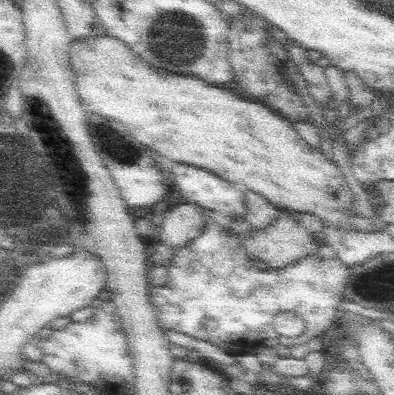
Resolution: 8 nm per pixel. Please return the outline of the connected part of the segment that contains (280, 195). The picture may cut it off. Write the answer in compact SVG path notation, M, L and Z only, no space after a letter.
M100 35L90 40L72 42L70 67L74 69L76 87L81 102L90 105L90 111L106 119L116 119L150 151L164 157L166 161L187 163L203 167L244 191L253 191L266 197L279 209L302 214L317 215L325 227L342 229L342 233L353 233L350 217L353 211L354 193L350 190L344 174L331 157L301 139L292 122L276 113L271 107L246 99L234 90L210 85L204 80L184 75L170 75L139 58L122 39Z

